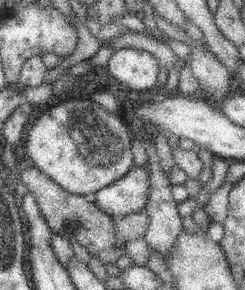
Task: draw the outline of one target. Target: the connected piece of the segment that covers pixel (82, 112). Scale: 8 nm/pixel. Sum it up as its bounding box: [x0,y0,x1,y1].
[27,96,134,197]

